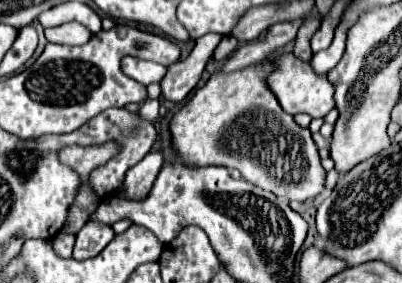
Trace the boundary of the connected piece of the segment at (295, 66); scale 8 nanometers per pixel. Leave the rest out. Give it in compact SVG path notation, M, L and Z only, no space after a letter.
M284 53L272 59L272 63L276 65L276 69L266 77L266 85L276 95L286 113L308 113L310 117L324 117L330 109L334 109L334 87L324 75L316 75L310 63L300 61L298 57L294 57L294 53Z

